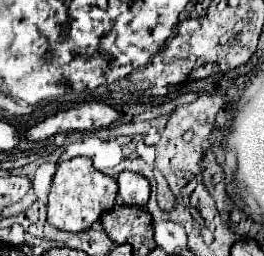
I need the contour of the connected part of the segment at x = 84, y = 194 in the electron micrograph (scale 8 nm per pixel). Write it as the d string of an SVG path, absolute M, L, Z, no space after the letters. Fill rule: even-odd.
M75 157L69 161L63 161L57 167L51 193L49 193L49 205L47 205L47 221L69 233L79 233L89 229L105 211L111 211L117 197L117 181L93 167L93 161L89 157Z

